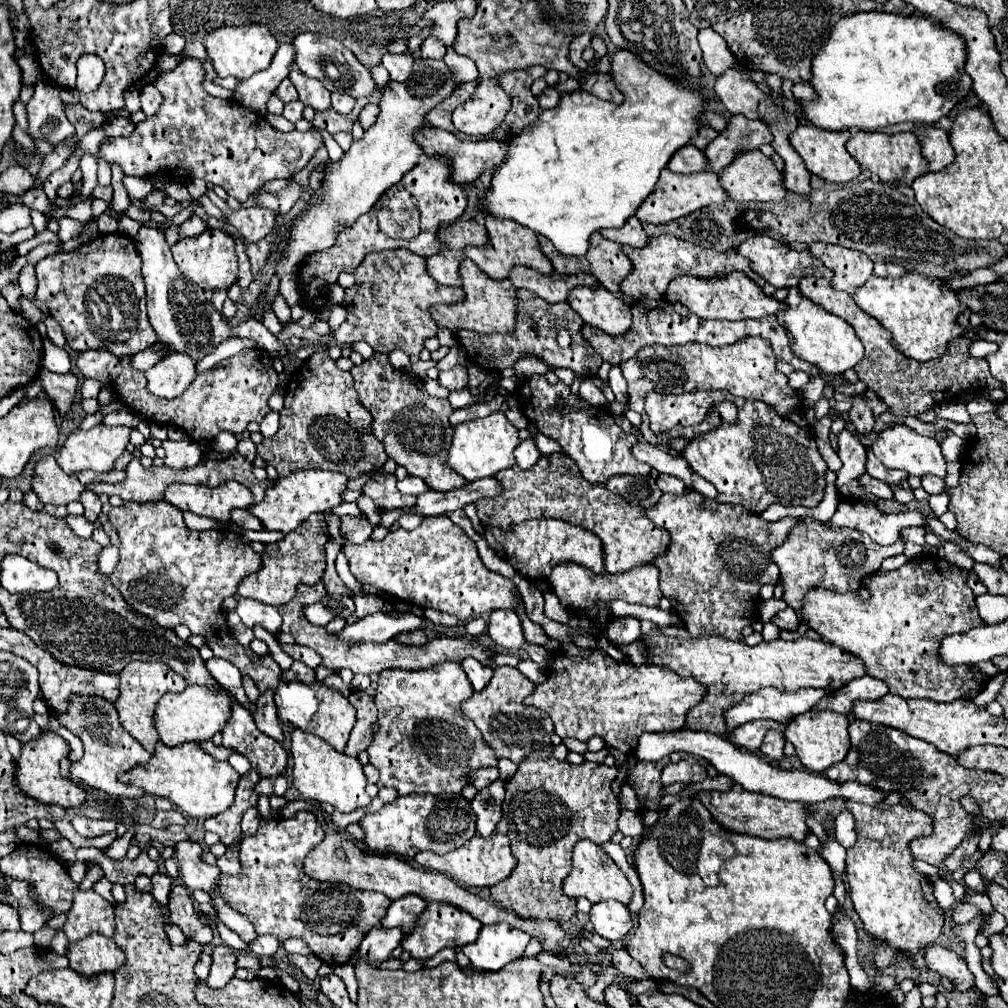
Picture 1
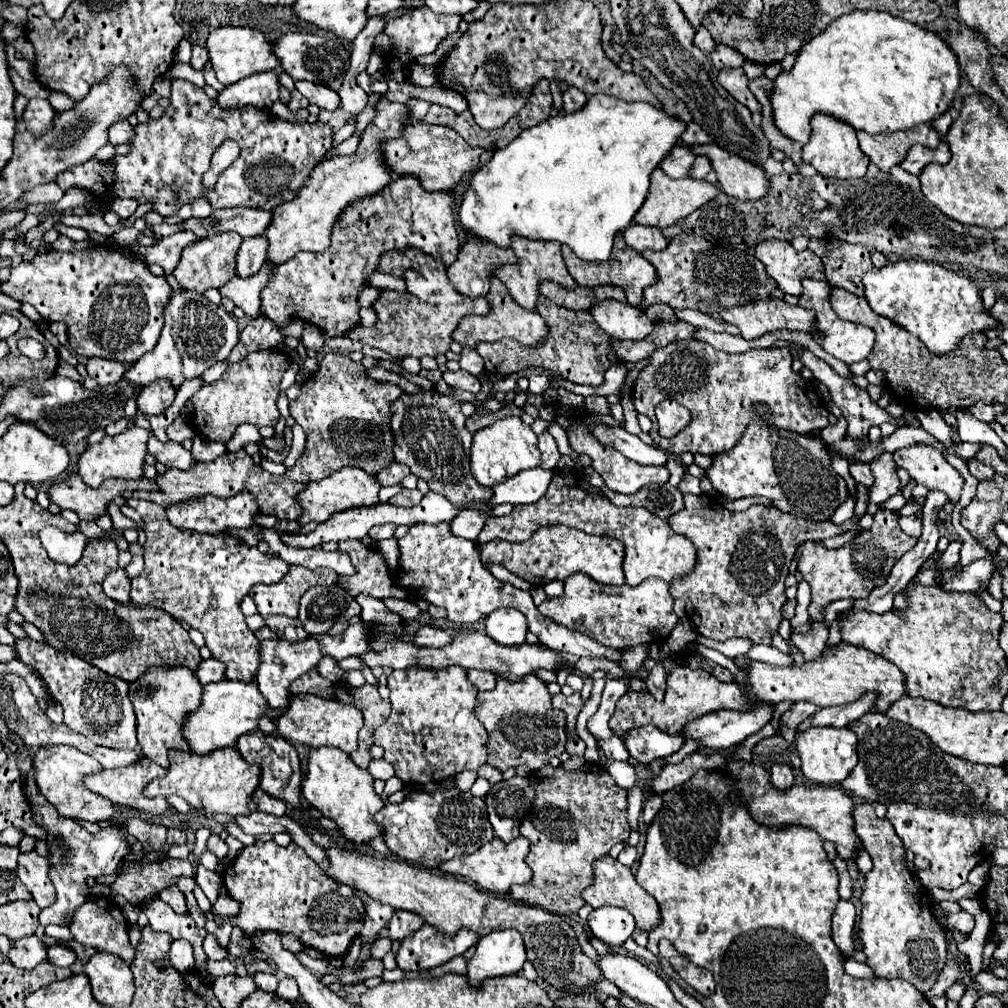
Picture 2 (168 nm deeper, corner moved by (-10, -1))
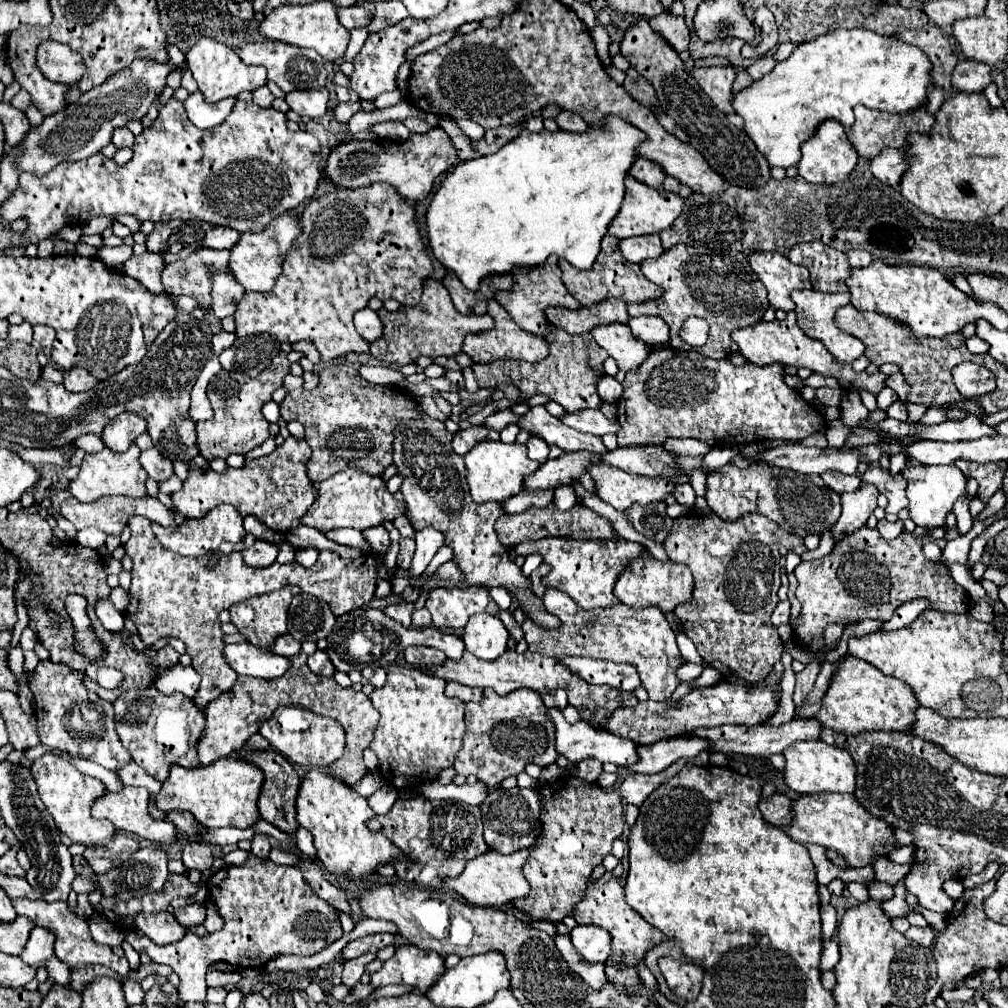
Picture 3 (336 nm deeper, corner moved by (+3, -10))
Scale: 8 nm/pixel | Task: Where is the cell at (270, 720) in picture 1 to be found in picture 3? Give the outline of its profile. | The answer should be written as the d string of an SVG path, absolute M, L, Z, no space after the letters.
M249 642L243 644L227 644L225 646L225 658L229 666L239 676L253 676L263 680L273 680L283 676L291 668L291 660L279 654L273 654L271 650L255 648Z

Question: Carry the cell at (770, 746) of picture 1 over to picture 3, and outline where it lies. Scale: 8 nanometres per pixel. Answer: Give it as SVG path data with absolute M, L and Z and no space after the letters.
M773 792L771 796L765 796L759 800L759 810L763 814L763 818L769 822L769 824L775 824L775 826L787 826L787 822L791 820L791 812L789 812L789 798L785 794L779 794L779 792Z

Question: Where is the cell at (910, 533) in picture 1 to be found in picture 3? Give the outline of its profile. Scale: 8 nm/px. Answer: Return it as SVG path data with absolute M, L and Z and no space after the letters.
M879 520L877 524L877 530L881 532L883 538L897 538L901 532L903 532L903 520Z

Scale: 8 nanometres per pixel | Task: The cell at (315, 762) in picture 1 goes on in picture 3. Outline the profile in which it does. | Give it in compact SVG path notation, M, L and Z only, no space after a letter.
M311 768L305 774L297 794L297 822L313 834L317 858L325 870L333 874L347 874L357 880L361 874L373 872L379 864L391 862L399 856L399 850L383 834L365 826L365 822L373 816L375 812L369 808L367 800L339 778L321 772L319 768Z

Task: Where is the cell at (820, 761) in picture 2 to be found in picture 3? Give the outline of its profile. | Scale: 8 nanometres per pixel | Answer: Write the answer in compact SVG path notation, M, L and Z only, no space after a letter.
M815 740L815 742L795 742L791 744L785 752L783 752L787 766L785 766L785 784L797 792L797 794L815 794L815 792L853 792L855 790L855 762L853 758L847 754L847 750L825 744L823 740Z

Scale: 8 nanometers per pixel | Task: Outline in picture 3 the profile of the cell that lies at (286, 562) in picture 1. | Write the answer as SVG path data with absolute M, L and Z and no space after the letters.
M287 584L281 590L247 598L231 606L231 622L253 646L269 648L277 636L287 632L287 608L299 592L299 586Z

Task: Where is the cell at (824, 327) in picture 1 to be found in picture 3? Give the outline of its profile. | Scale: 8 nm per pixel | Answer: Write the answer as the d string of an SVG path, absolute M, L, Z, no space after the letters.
M797 290L791 294L793 302L795 302L795 314L797 314L797 324L799 328L807 334L807 336L813 336L815 340L823 342L825 348L833 354L833 358L841 364L849 364L853 360L857 360L859 356L863 356L865 352L865 346L859 338L851 336L851 334L845 334L841 332L835 322L833 322L833 316L835 316L835 310L839 306L845 306L849 304L849 294L823 294L823 292L815 292L815 290Z

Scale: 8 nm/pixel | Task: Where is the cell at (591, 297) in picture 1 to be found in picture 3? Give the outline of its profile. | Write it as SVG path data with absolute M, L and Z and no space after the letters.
M603 324L591 330L595 342L615 358L619 370L635 370L649 354L649 346L631 334L627 324Z

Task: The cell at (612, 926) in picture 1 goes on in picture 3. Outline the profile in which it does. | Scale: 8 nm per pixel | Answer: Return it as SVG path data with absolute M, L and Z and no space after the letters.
M583 924L571 930L571 942L587 962L605 962L611 952L611 934L595 924Z

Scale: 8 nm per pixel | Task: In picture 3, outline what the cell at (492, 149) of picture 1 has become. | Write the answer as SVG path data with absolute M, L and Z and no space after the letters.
M431 128L425 134L411 134L407 140L401 142L387 138L341 142L327 154L321 168L325 178L329 178L333 184L345 188L361 188L375 182L387 182L397 188L409 202L419 202L431 194L437 176L449 172L457 164L459 156L447 132L443 128Z

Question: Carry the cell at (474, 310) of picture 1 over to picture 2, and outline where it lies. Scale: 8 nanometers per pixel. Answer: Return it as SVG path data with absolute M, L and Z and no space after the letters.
M492 277L492 287L490 287L490 293L488 293L488 301L490 301L490 313L486 317L476 317L476 315L470 315L470 317L464 317L458 325L458 329L454 331L454 341L458 341L460 345L464 347L470 347L474 349L480 341L484 343L492 343L492 341L498 341L502 337L510 337L510 339L516 339L518 343L522 345L528 345L528 347L534 347L538 345L540 341L544 341L544 337L548 335L548 325L546 321L536 313L536 311L528 311L528 309L522 309L508 293L508 289L496 279Z

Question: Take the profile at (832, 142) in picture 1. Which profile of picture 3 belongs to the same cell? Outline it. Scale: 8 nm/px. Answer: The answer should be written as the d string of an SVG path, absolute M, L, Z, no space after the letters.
M825 120L817 126L815 134L801 146L803 158L797 164L799 176L803 176L807 182L813 184L837 184L849 178L853 168L857 166L857 154L851 150L851 144L847 142L845 128L841 128L835 120Z

